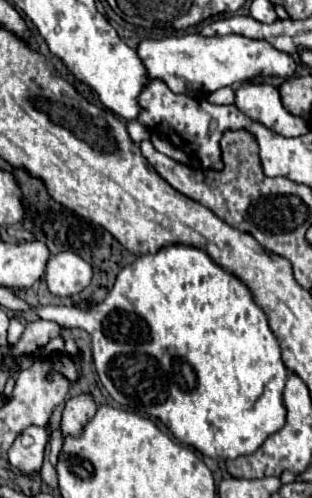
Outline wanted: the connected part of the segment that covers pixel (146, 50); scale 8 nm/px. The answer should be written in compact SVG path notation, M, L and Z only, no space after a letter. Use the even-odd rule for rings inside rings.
M186 33L182 37L166 37L156 41L142 41L138 45L138 55L152 79L162 79L170 91L208 97L212 91L246 83L256 77L292 77L296 71L296 61L284 51L274 51L264 39L250 39L244 35L224 35L224 37L204 37L200 33Z

